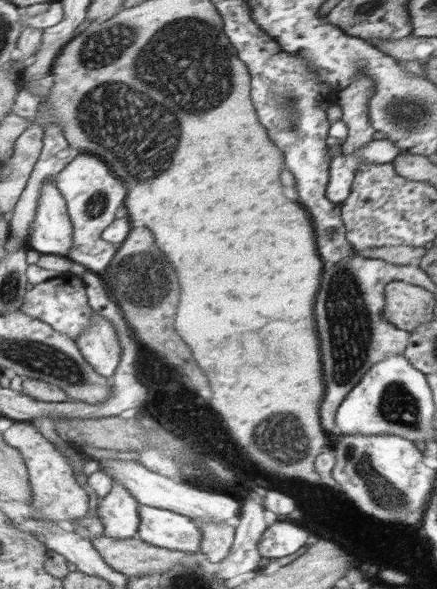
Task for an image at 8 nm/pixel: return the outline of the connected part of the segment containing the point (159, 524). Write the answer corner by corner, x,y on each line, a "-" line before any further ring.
144,505
140,538
154,546
196,552
201,550
202,529
196,520
170,510

